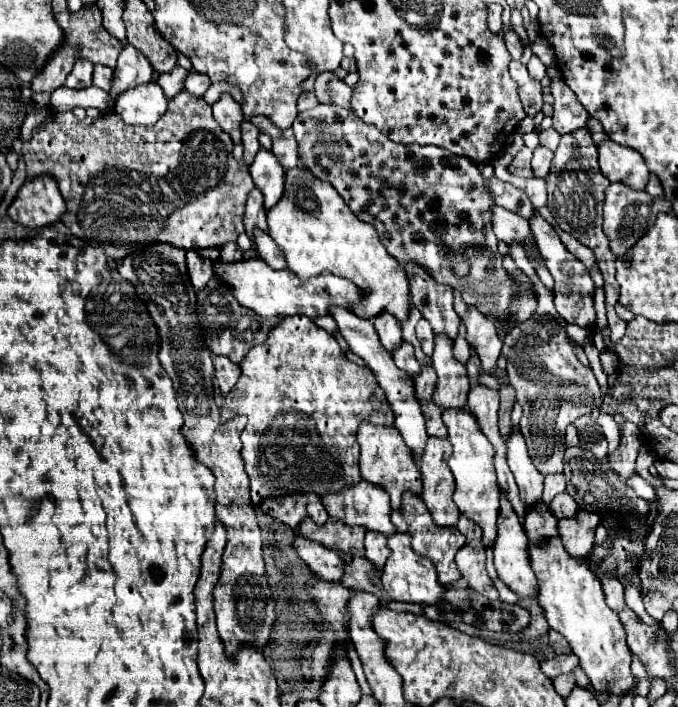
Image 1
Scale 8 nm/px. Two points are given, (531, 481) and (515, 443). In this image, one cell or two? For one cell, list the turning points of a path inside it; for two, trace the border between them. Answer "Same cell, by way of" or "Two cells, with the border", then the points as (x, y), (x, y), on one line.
Same cell, by way of (520, 463)

